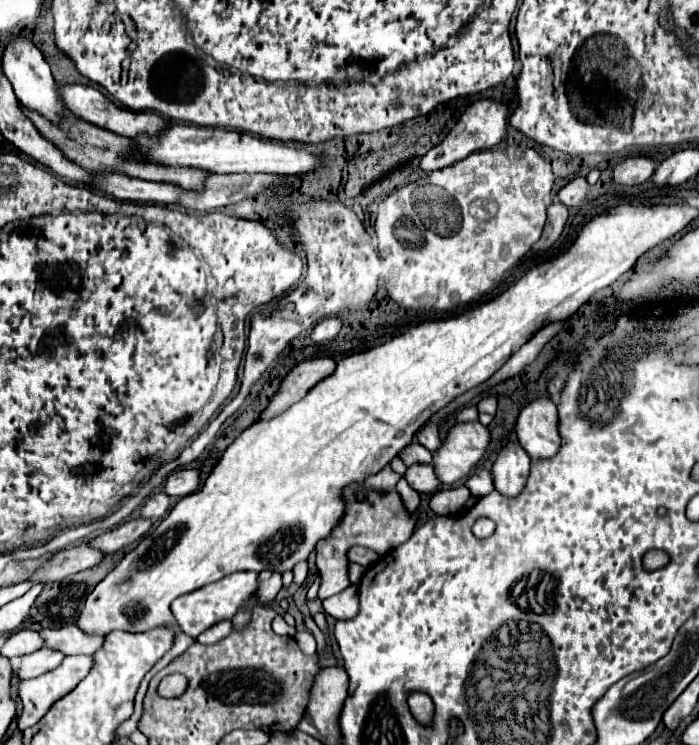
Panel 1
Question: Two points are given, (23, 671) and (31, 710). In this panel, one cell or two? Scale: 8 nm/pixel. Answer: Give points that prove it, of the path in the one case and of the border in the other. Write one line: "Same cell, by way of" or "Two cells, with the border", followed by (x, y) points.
Two cells, with the border (21, 681), (37, 678), (42, 674), (46, 674), (46, 672), (51, 672), (62, 663), (65, 656)

